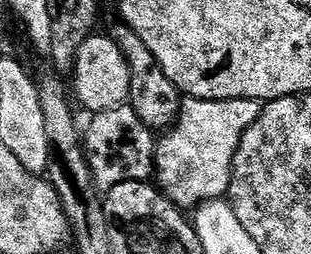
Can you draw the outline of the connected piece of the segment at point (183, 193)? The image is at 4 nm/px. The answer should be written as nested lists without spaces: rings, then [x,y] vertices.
[[[184,97],[184,106],[189,110],[203,112],[211,110],[210,118],[199,116],[196,125],[175,124],[168,132],[167,140],[179,148],[163,143],[161,137],[147,136],[139,142],[139,152],[155,156],[159,162],[157,178],[154,185],[182,210],[191,210],[206,200],[222,199],[229,191],[232,171],[232,156],[227,153],[229,146],[238,148],[245,133],[250,131],[262,114],[262,103],[253,98],[236,98],[235,100],[203,101],[201,98]]]

